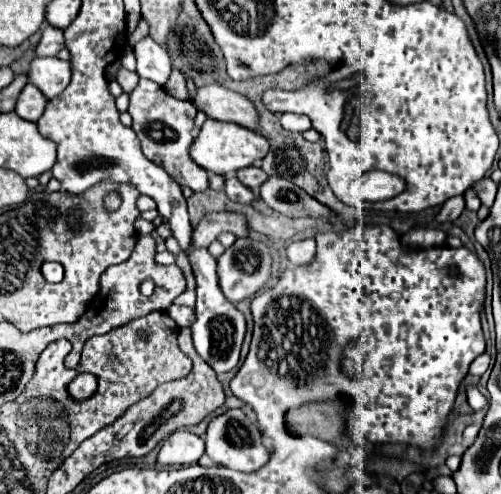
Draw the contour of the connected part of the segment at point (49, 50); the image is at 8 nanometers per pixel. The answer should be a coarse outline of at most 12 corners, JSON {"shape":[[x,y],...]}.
{"shape":[[45,24],[37,56],[57,56],[65,48],[61,28]]}

